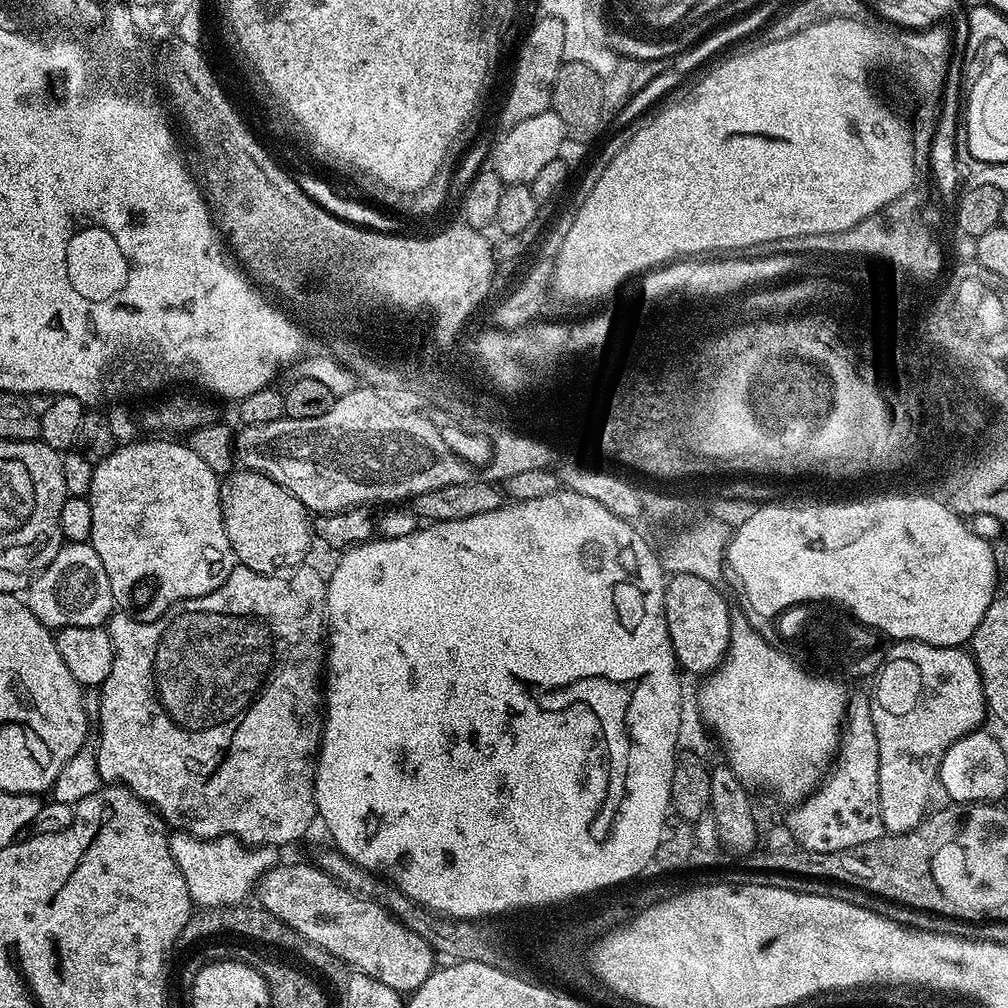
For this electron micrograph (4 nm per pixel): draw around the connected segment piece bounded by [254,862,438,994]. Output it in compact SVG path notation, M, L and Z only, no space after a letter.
M281 862L275 868L271 868L256 885L255 899L264 897L264 902L273 912L284 916L288 924L295 925L294 931L310 938L310 942L318 942L322 950L330 950L330 954L334 954L359 975L369 976L378 982L386 982L386 986L401 994L415 992L418 986L422 986L422 982L426 982L426 978L430 978L430 974L437 967L438 956L431 946L402 922L396 920L387 909L378 909L363 900L356 900L355 896L350 896L344 889L337 888L330 880L324 879L324 876L321 876L323 870L321 868L319 872L315 872L300 865L293 868L290 862Z

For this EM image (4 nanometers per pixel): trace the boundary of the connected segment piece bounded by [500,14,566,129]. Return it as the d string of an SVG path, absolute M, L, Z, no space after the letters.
M551 14L541 17L520 44L520 57L517 58L516 69L512 72L512 85L508 88L504 109L500 112L500 120L505 129L518 126L518 122L526 122L526 118L534 118L534 114L542 114L552 107L554 82L558 78L561 64L565 63L566 30L564 23Z

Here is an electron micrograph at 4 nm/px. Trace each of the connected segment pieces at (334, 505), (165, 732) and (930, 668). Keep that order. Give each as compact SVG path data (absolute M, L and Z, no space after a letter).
M342 394L335 397L330 410L326 410L326 414L318 414L318 418L284 416L265 424L244 424L241 432L237 431L234 436L235 463L249 472L266 474L266 478L294 494L294 498L298 498L298 502L302 502L302 506L312 514L335 514L347 508L372 504L392 506L426 494L426 490L438 490L438 486L458 486L474 479L473 465L442 440L438 428L431 425L422 411L418 413L416 432L410 432L410 428L394 428L394 414L378 416L378 406L380 402L376 402L376 398L346 398L346 394Z
M305 562L296 564L292 568L282 568L278 572L255 572L243 566L232 569L231 574L222 582L218 590L210 594L202 594L198 598L180 600L178 603L168 608L156 621L144 621L135 615L127 616L127 611L113 611L106 627L110 634L110 642L114 646L114 666L110 666L110 674L104 679L104 683L99 685L99 711L100 737L96 740L94 755L97 762L98 774L105 785L118 784L122 788L129 788L140 800L145 800L150 807L155 808L163 818L169 829L177 832L189 832L191 836L197 836L203 840L213 840L219 836L236 836L246 846L285 846L292 844L295 840L300 840L308 832L308 827L312 824L312 819L317 819L316 810L316 762L320 754L320 738L324 735L324 712L322 711L322 669L326 664L326 613L328 610L328 581L316 568L311 568L311 563Z
M901 640L893 643L891 646L893 648L889 647L886 651L884 664L881 665L880 671L874 676L876 689L871 689L870 697L872 701L874 730L877 731L878 738L879 805L881 807L882 822L885 831L889 835L896 835L898 833L909 832L910 829L916 828L925 819L926 813L929 811L928 799L932 796L932 784L934 788L940 774L940 763L944 757L945 750L950 746L954 746L954 742L958 742L958 738L977 731L983 725L980 723L983 722L984 716L986 717L986 705L982 682L980 681L980 672L976 669L975 660L972 659L971 655L963 647L943 648L942 646L934 646L926 642L918 642L917 640Z

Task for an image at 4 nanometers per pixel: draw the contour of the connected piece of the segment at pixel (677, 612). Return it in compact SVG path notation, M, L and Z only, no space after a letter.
M675 574L664 586L664 613L666 626L670 634L672 649L676 655L677 665L685 673L704 672L711 674L719 668L724 657L728 655L730 634L732 633L733 609L728 609L728 600L716 589L717 585L706 578L698 578L694 574Z

